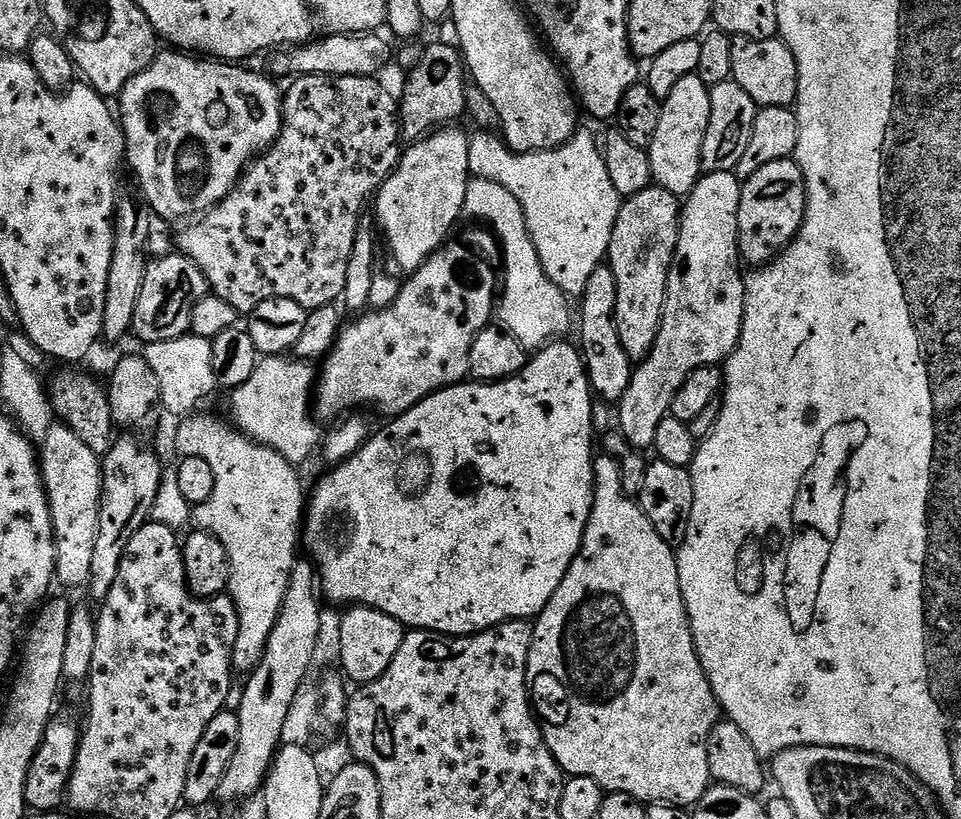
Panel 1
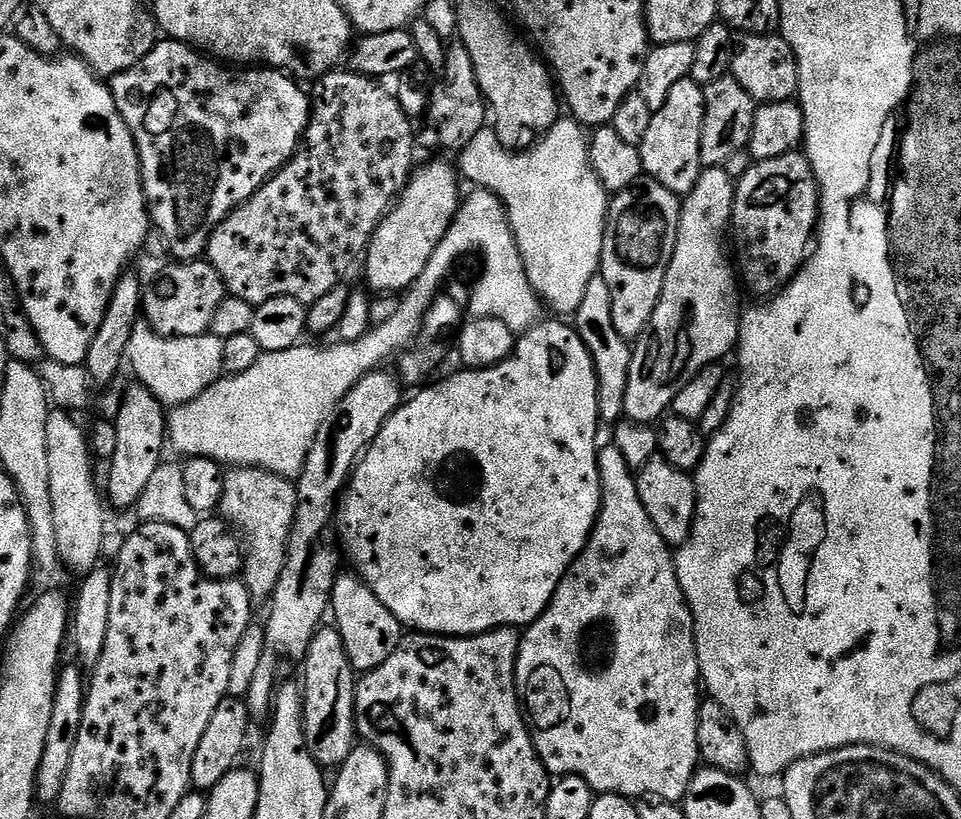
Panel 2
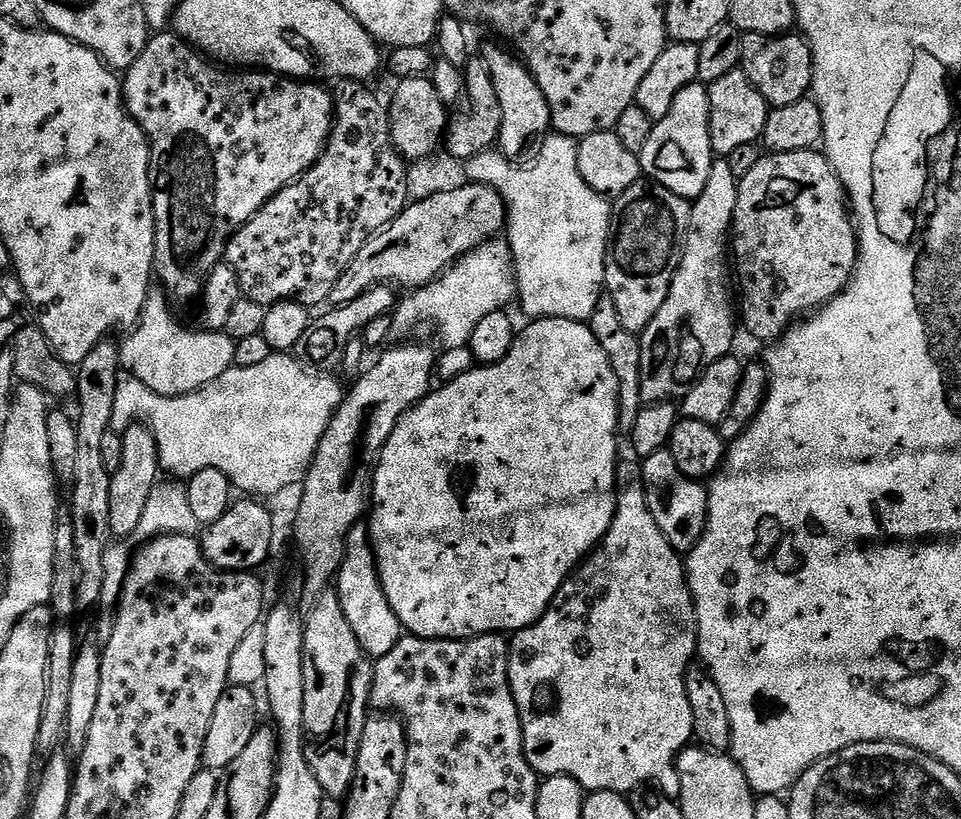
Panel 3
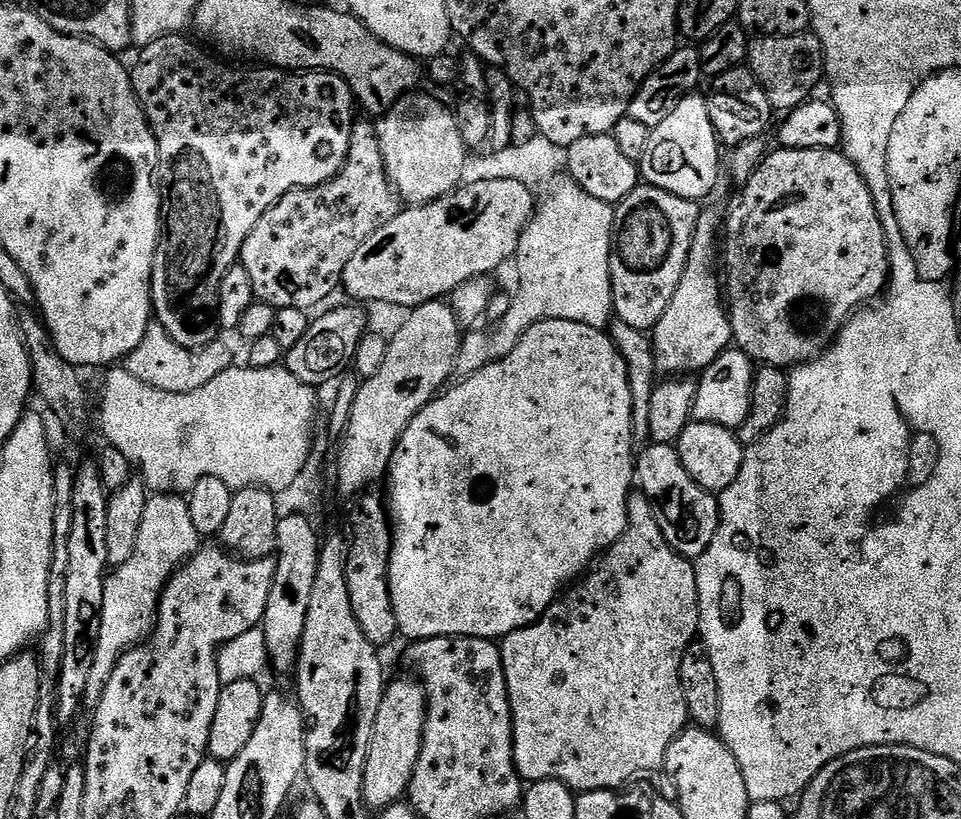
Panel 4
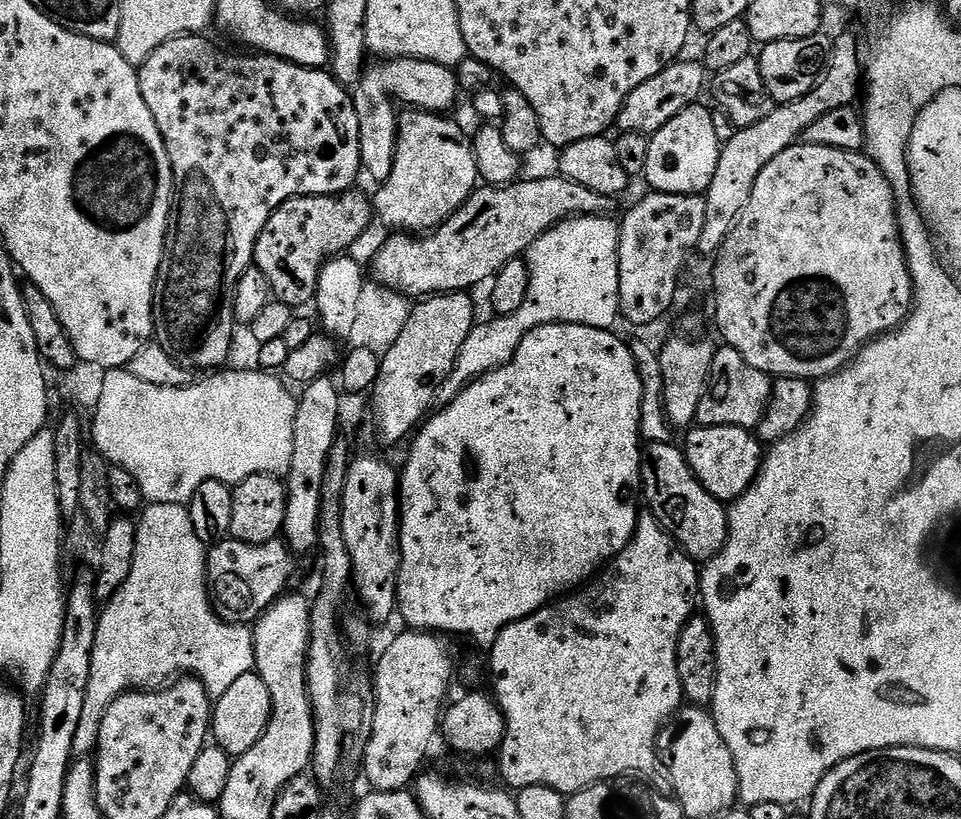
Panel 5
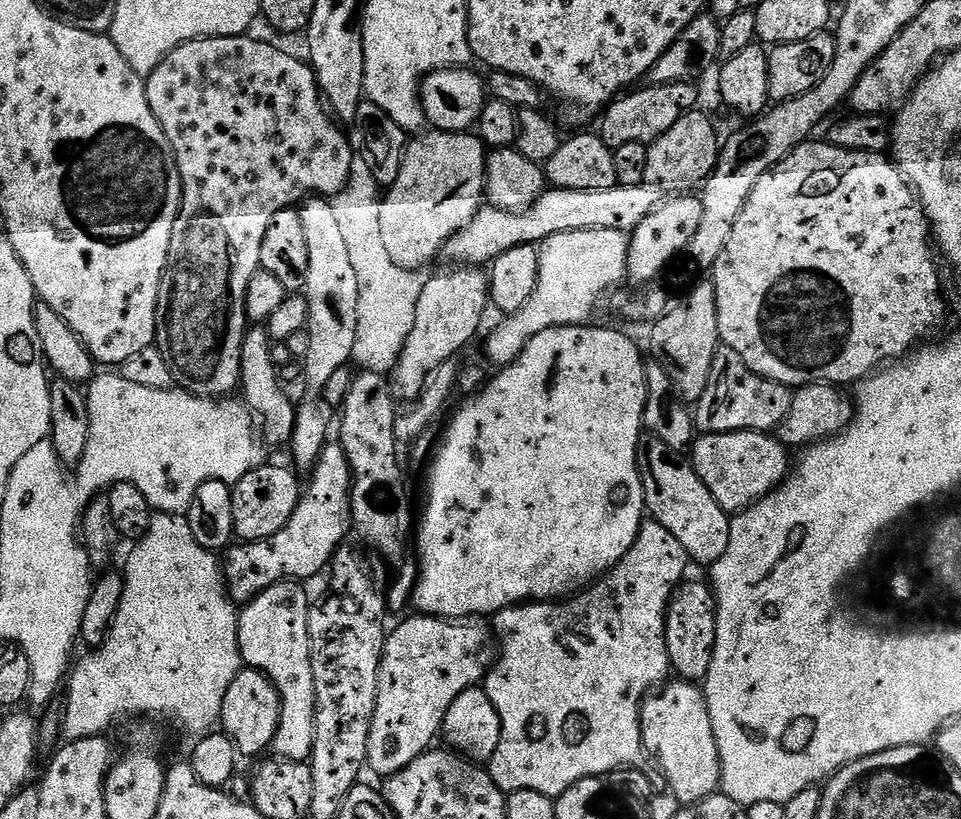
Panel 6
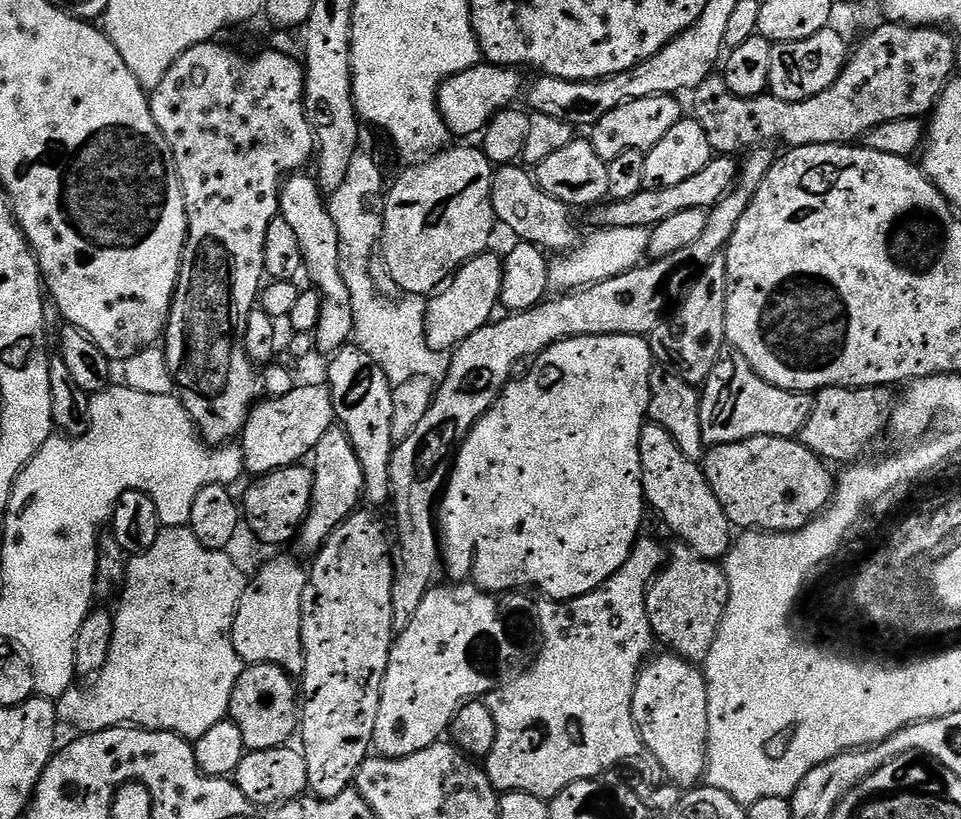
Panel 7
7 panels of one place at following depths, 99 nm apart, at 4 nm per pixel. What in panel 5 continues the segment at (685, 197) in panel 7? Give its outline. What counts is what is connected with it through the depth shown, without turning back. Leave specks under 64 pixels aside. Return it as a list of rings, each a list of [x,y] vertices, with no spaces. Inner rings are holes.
[[[553,174],[553,176],[544,176],[541,180],[524,180],[513,182],[507,186],[480,186],[473,192],[468,201],[460,207],[460,209],[450,217],[445,224],[440,224],[437,228],[433,228],[427,234],[392,234],[389,235],[388,241],[382,246],[382,250],[378,250],[378,254],[372,257],[370,267],[372,272],[379,283],[385,284],[390,290],[400,292],[402,295],[409,298],[427,298],[429,296],[438,296],[445,292],[468,292],[472,290],[475,284],[487,285],[497,274],[502,270],[502,266],[506,266],[506,262],[511,260],[519,260],[527,253],[528,248],[534,242],[538,242],[538,238],[542,238],[542,234],[546,234],[552,229],[555,224],[561,224],[563,220],[570,220],[574,216],[603,216],[611,213],[614,204],[613,197],[603,196],[598,194],[598,190],[589,190],[587,186],[581,186],[578,182],[570,182],[564,176]]]

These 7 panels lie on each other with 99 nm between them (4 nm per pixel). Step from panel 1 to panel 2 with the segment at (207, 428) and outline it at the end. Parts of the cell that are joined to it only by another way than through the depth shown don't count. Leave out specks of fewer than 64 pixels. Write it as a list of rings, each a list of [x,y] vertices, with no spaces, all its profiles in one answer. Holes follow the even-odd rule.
[[[233,467],[224,478],[219,511],[223,519],[242,533],[246,545],[242,579],[250,594],[253,598],[271,597],[288,557],[288,539],[296,517],[295,483],[261,468]]]

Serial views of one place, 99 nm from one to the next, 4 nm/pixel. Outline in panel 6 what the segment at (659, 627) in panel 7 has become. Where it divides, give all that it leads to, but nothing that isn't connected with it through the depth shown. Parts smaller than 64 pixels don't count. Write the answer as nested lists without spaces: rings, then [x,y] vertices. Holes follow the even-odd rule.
[[[685,582],[677,588],[668,604],[666,618],[666,650],[672,663],[671,671],[679,679],[702,682],[708,676],[710,662],[714,662],[714,646],[718,630],[716,594],[707,583]]]

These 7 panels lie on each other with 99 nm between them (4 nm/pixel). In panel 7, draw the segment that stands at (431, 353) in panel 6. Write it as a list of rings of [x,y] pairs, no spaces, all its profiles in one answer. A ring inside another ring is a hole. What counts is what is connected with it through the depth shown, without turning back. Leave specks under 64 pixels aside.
[[[489,250],[478,254],[473,260],[467,260],[446,287],[428,300],[426,338],[435,352],[447,353],[466,338],[470,338],[474,330],[490,323],[497,315],[504,262],[499,255],[496,257],[494,252]]]

